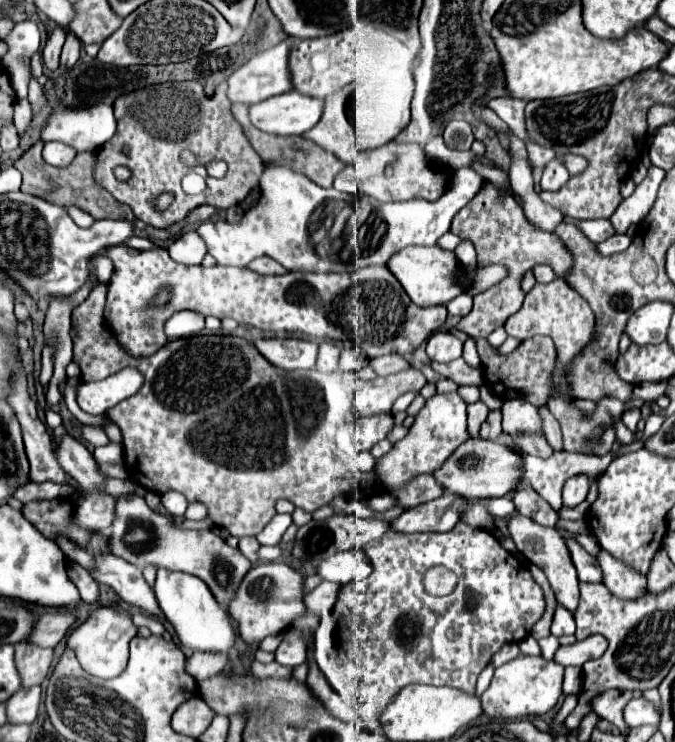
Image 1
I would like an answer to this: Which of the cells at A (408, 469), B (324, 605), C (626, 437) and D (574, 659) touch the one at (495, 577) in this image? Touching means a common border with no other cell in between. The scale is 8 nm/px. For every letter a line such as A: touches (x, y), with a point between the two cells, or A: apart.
A: apart
B: touches (336, 598)
C: apart
D: apart

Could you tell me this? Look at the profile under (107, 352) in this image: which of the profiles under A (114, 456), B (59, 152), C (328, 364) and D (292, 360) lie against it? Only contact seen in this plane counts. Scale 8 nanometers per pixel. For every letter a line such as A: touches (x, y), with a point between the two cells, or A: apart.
A: touches (122, 455)
B: apart
C: touches (337, 358)
D: touches (275, 365)

